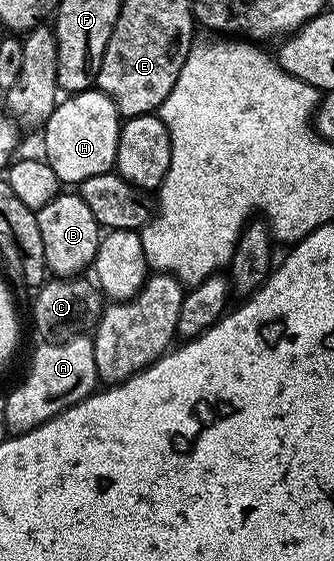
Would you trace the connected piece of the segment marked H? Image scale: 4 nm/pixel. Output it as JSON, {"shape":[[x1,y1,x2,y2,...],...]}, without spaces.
{"shape":[[99,88,77,90,65,98,68,98,65,102,64,99,57,101,52,117,43,124,42,157,54,168,54,176,62,184,79,184,90,176,109,173,115,167,122,115,111,96]]}

